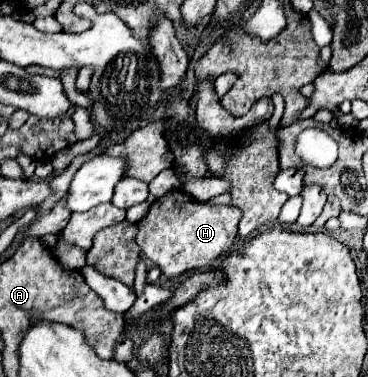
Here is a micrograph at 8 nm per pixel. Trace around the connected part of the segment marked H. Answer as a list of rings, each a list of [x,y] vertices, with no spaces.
[[[176,189],[156,199],[150,205],[146,217],[138,221],[136,243],[142,249],[144,257],[158,265],[168,279],[174,279],[192,269],[212,267],[224,255],[228,255],[238,235],[240,219],[242,211],[238,207],[202,203],[188,195],[184,189]]]

